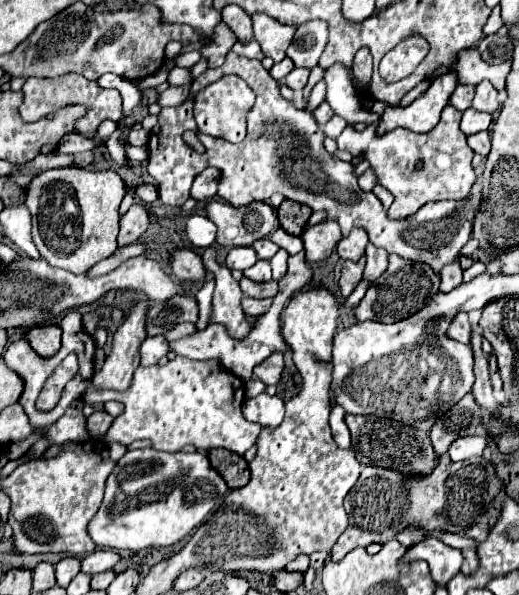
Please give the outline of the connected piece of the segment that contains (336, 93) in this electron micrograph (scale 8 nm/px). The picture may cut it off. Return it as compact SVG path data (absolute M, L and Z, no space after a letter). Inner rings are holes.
M331 65L325 69L327 97L325 101L341 115L347 123L373 123L379 119L377 113L369 113L359 107L359 93L349 81L349 69L343 65Z

